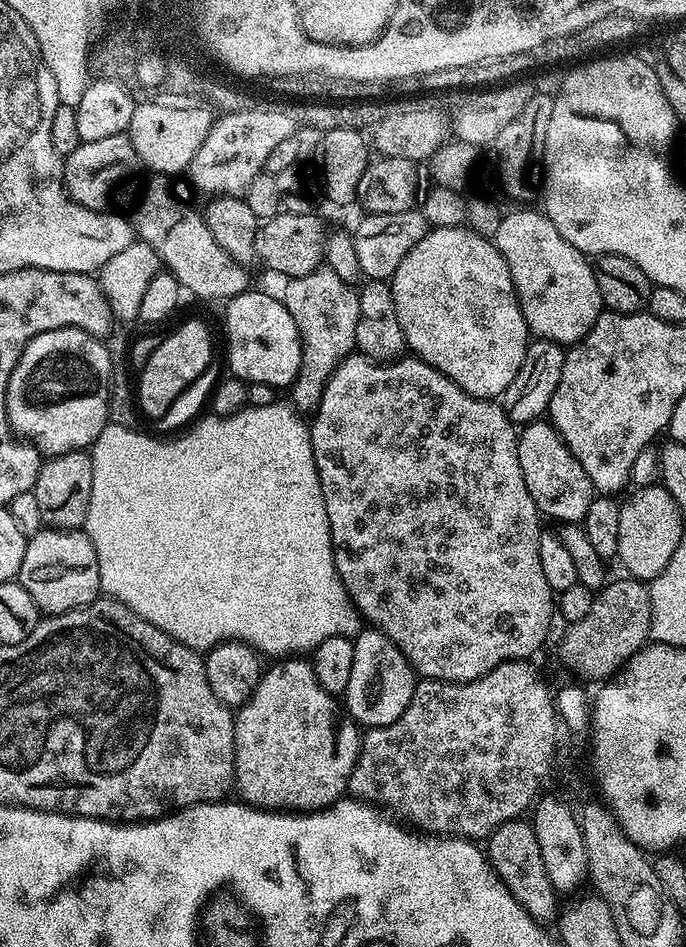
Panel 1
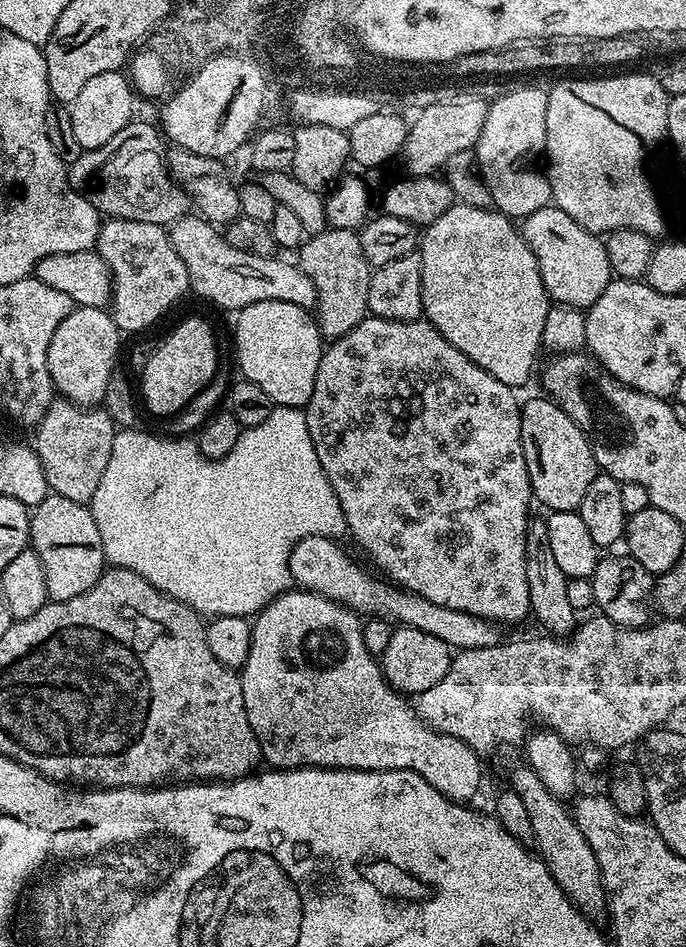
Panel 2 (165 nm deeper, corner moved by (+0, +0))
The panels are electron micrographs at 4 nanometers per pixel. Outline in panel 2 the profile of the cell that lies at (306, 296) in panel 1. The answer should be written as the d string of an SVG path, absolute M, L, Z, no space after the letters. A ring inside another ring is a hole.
M325 227L324 231L317 236L308 236L304 243L298 249L298 267L310 278L316 291L316 303L314 305L314 319L319 328L321 337L325 341L331 342L337 336L346 334L358 322L362 322L365 316L369 315L368 310L368 287L372 272L366 262L366 258L360 249L360 237L351 228L329 228Z

